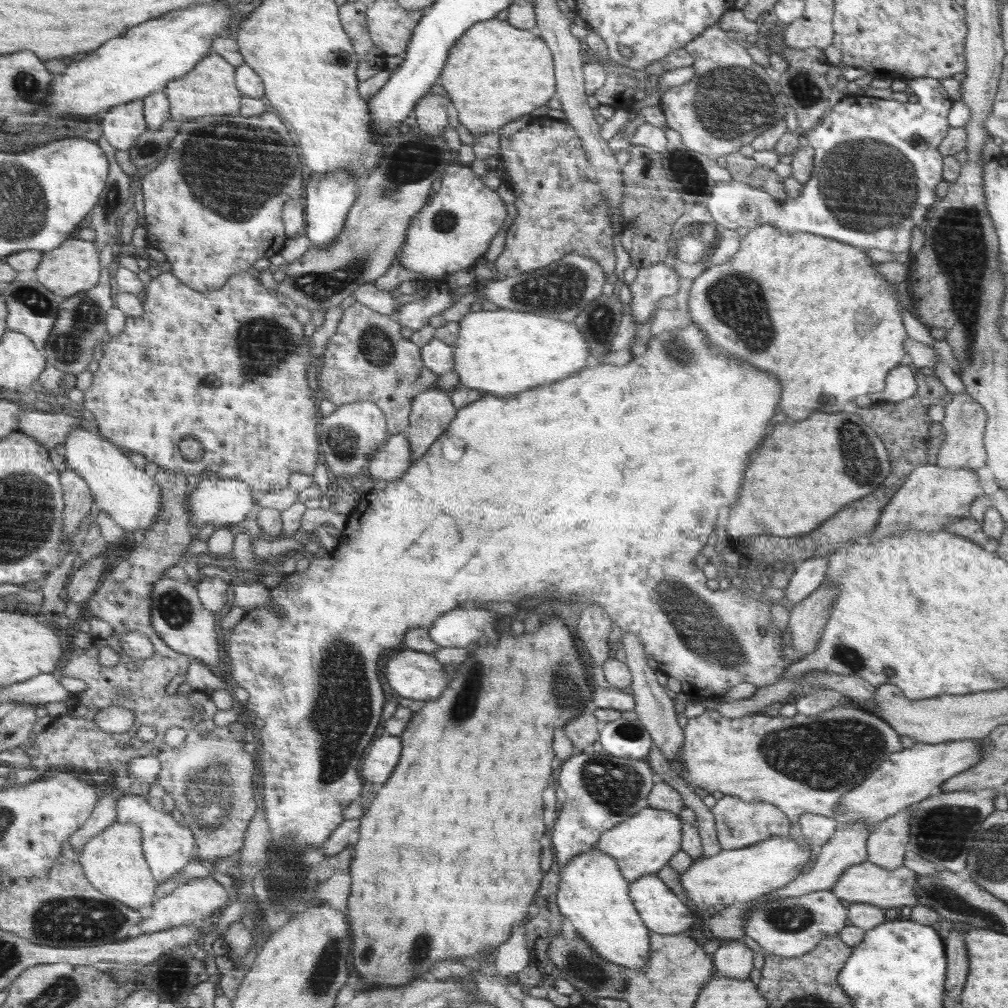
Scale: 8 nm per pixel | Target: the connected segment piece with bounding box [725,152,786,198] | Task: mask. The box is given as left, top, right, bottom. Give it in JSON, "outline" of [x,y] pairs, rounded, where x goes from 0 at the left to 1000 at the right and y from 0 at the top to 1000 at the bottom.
{"outline":[[[734,151],[726,152],[719,155],[720,167],[724,171],[725,179],[730,181],[738,181],[746,186],[757,187],[759,177],[768,177],[768,185],[772,187],[772,196],[778,196],[778,188],[776,187],[776,176],[768,173],[768,168],[753,164],[750,159],[744,155],[738,155]]]}

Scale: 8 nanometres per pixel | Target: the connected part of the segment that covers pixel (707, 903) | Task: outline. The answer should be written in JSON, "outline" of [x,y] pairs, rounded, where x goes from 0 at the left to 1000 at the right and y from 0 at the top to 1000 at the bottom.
{"outline":[[[768,828],[748,838],[715,843],[708,849],[690,852],[679,867],[675,867],[675,874],[683,892],[692,905],[709,905],[728,896],[748,895],[768,883],[776,882],[800,865],[796,861],[804,857],[804,851],[804,839],[796,839],[784,829],[778,832],[774,828]]]}

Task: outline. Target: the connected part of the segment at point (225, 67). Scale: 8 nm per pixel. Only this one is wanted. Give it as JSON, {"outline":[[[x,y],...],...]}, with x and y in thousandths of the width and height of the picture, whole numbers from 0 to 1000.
{"outline":[[[213,51],[208,52],[184,77],[167,84],[170,117],[179,123],[204,115],[232,113],[238,108],[238,89],[234,85],[234,65]]]}

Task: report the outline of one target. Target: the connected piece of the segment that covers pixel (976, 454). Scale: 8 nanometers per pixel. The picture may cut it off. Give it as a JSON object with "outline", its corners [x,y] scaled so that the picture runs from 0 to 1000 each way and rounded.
{"outline":[[[952,389],[952,391],[945,391],[937,401],[938,415],[933,419],[937,424],[936,433],[938,436],[935,437],[935,440],[930,450],[930,460],[932,463],[938,465],[964,465],[964,467],[970,466],[978,460],[978,439],[975,435],[978,433],[978,411],[975,404],[971,401],[970,397],[964,395],[958,389]]]}

